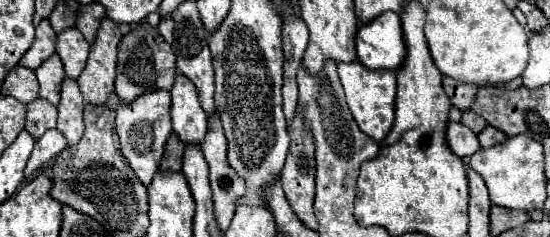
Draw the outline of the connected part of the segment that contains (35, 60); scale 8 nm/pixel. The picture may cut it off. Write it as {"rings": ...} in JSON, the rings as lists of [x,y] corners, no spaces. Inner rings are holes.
{"rings":[[[41,21],[37,25],[37,35],[31,49],[21,57],[19,65],[27,69],[37,69],[43,61],[47,61],[55,53],[55,39],[57,33],[51,29],[49,21]]]}

